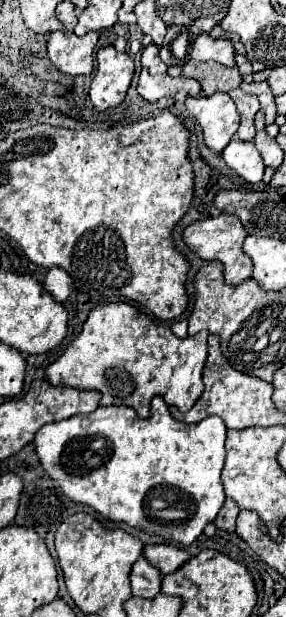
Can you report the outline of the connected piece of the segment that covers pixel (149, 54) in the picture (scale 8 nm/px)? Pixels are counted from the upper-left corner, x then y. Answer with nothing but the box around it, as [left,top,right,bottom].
[142,43,166,75]

